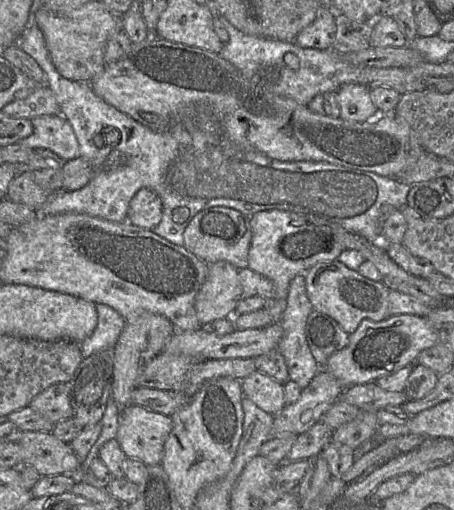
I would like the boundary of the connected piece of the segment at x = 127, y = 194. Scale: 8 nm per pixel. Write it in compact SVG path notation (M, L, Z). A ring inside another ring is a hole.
M33 24L26 26L16 44L36 60L46 76L46 83L53 92L60 113L71 124L80 147L80 154L95 168L95 173L87 185L79 190L59 190L51 192L46 202L38 209L39 215L78 213L99 217L112 222L127 220L129 204L138 190L148 188L154 191L162 202L163 214L160 223L152 229L167 241L184 245L184 231L192 218L208 208L226 207L251 217L268 210L281 210L314 216L319 220L335 223L350 233L365 237L376 246L385 244L382 235L383 205L391 205L400 210L407 205L409 185L395 177L346 168L328 162L279 161L254 150L241 150L227 140L213 143L213 126L202 118L184 118L175 121L166 131L154 132L108 104L95 94L90 83L66 79L56 69L50 58L44 35Z

